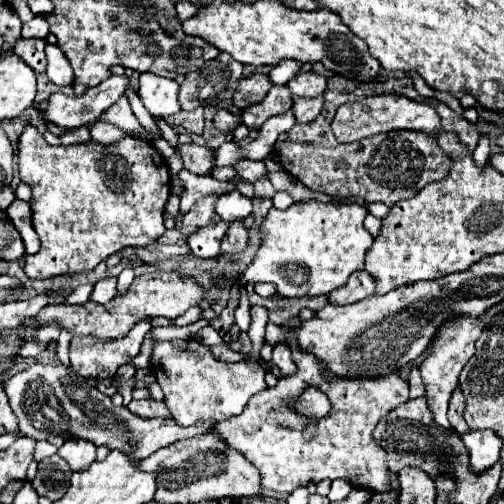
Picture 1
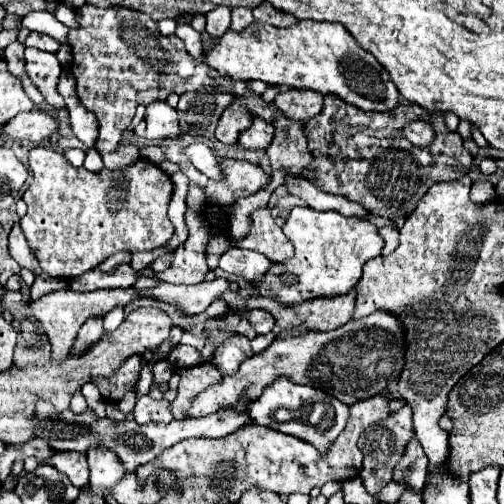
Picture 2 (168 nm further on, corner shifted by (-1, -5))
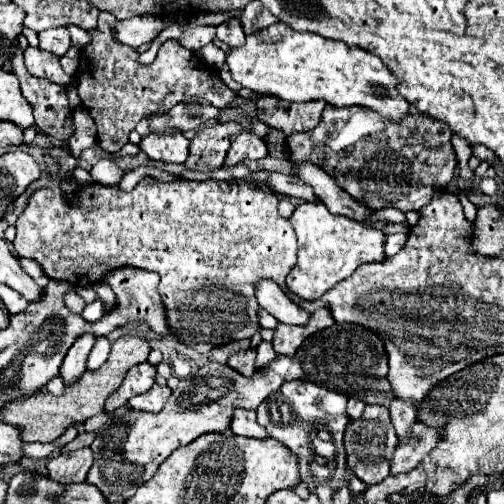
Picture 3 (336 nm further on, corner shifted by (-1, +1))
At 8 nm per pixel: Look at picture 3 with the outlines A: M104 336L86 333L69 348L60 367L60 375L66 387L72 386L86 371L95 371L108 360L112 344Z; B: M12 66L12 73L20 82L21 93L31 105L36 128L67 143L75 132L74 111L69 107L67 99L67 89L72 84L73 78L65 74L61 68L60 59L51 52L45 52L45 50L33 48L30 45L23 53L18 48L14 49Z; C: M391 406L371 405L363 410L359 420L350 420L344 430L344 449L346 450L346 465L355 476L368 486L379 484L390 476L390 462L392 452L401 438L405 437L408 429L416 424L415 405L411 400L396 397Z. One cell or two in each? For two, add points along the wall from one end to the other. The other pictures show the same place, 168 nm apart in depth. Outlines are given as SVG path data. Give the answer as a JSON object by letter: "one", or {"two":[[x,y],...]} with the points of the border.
{"A":{"two":[[98,337],[88,352],[85,365],[86,370]]},"B":{"two":[[22,53],[24,66],[33,76],[50,79],[67,88]]},"C":{"two":[[388,409],[390,421],[395,433],[400,438]]}}

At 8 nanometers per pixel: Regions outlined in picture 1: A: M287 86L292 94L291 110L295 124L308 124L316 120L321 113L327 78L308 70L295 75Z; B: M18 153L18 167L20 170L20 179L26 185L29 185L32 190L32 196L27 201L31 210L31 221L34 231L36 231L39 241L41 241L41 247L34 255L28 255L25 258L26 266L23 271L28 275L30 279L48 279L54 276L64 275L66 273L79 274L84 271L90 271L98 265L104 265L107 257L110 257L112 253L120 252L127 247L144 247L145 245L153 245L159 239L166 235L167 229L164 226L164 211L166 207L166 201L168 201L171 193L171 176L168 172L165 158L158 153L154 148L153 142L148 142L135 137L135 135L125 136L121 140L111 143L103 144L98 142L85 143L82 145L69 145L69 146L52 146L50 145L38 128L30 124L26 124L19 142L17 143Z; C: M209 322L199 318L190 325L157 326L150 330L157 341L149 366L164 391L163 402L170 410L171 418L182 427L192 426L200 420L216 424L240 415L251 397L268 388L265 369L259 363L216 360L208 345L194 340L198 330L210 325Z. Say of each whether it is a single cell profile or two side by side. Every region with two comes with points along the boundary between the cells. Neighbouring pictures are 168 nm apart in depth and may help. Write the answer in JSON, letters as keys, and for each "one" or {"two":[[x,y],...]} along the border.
{"A":{"two":[[292,95],[308,98],[318,95],[322,96]]},"B":"one","C":{"two":[[193,338],[185,340],[183,338],[157,340]]}}

